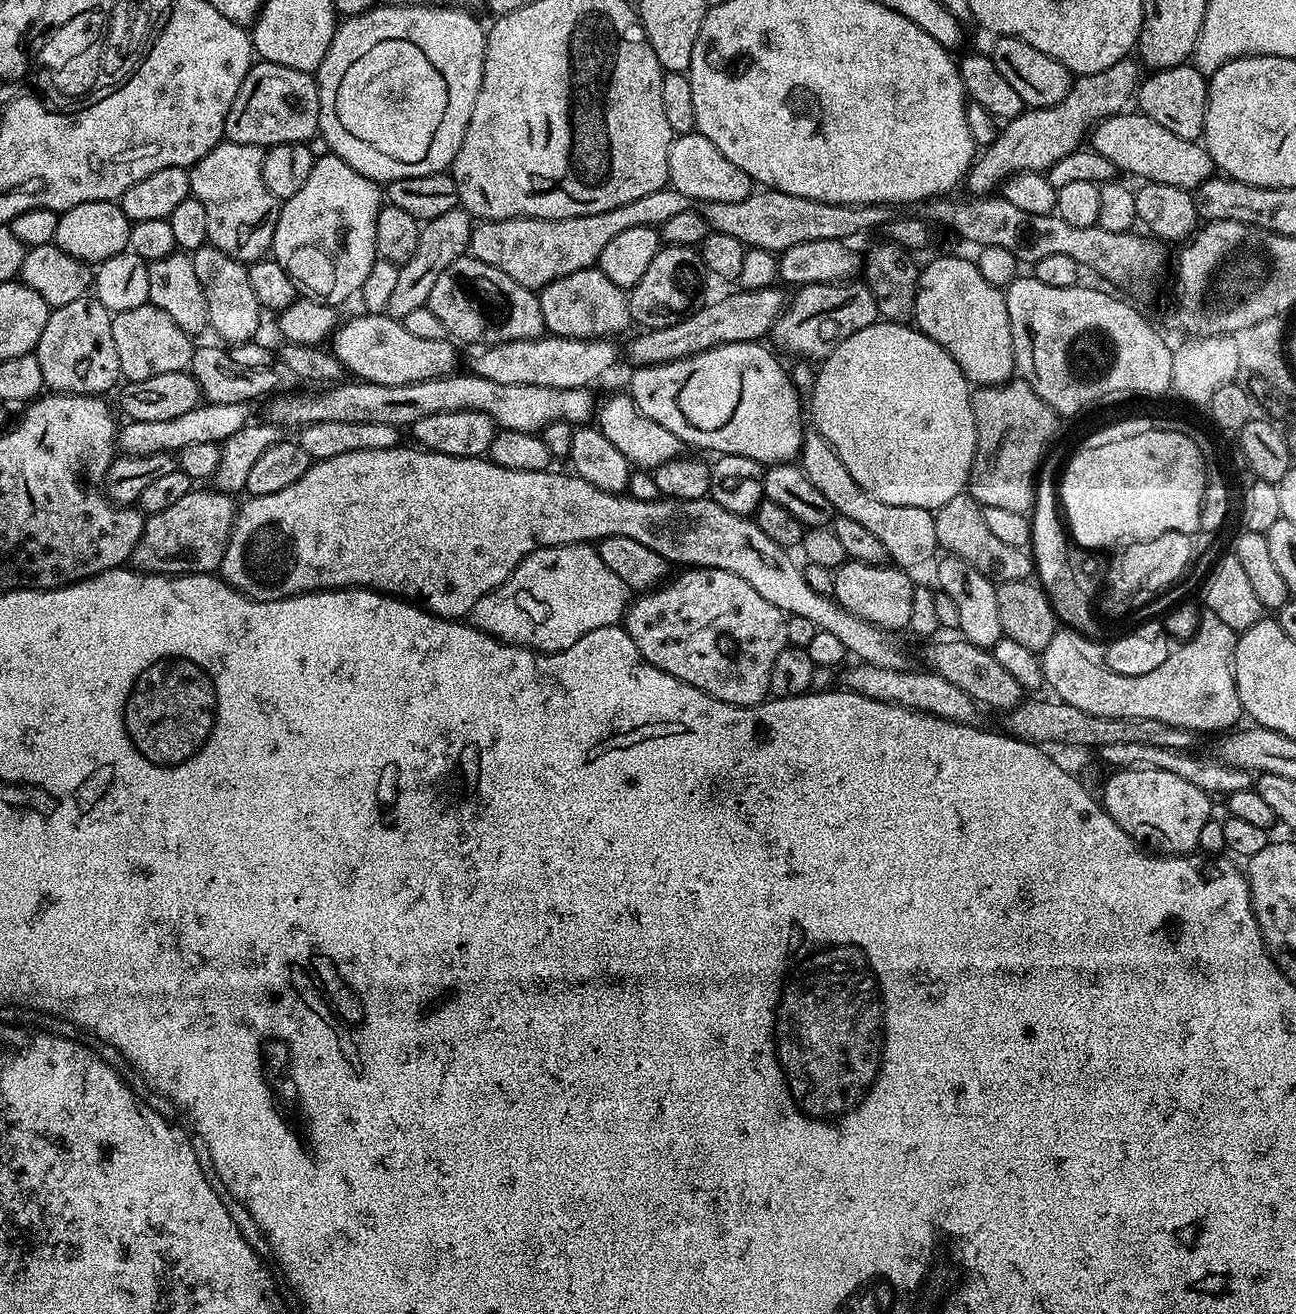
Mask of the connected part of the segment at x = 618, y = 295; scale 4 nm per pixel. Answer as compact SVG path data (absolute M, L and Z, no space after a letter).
M599 267L583 268L574 274L568 274L566 278L560 278L553 284L547 284L538 292L542 316L547 331L554 336L565 336L566 338L578 338L579 340L607 340L617 338L628 327L633 327L632 311L628 301L629 293L623 288L614 286L606 274L600 272Z

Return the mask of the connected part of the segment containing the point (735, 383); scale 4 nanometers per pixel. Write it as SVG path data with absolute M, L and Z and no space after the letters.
M760 342L750 344L723 344L701 356L675 360L669 364L652 364L635 369L632 376L631 395L646 414L654 418L658 426L666 426L685 445L709 448L715 454L754 458L758 463L771 466L787 464L801 455L806 439L804 412L800 409L800 396L790 372L780 365L780 360Z

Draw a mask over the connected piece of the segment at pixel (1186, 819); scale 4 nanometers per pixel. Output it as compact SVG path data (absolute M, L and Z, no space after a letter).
M1118 770L1112 775L1104 788L1102 803L1122 830L1129 832L1133 840L1160 854L1186 856L1195 853L1213 819L1213 797L1198 790L1194 782L1170 774L1170 770Z

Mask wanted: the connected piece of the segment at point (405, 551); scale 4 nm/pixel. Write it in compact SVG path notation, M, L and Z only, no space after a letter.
M397 446L386 450L364 450L362 452L351 452L350 454L330 458L313 463L308 473L300 483L290 486L282 492L275 492L272 495L262 496L253 495L253 500L248 500L242 504L242 519L239 521L239 531L232 537L232 543L228 549L226 557L227 563L232 563L232 573L226 579L233 588L240 589L252 600L289 600L292 596L303 596L305 593L318 592L321 590L343 590L345 588L371 588L377 592L383 592L389 596L399 596L409 602L415 602L422 608L433 612L435 616L442 616L445 620L460 620L471 613L472 608L480 601L483 596L495 592L510 579L513 572L519 568L522 561L531 556L534 552L539 552L541 548L560 548L563 544L592 544L593 542L604 541L611 536L621 536L640 542L642 546L649 547L657 554L661 555L666 561L673 565L691 566L694 568L713 568L714 570L730 570L730 574L738 574L742 582L750 582L770 606L778 606L789 617L797 620L809 620L816 624L821 632L834 634L842 642L842 646L848 648L849 653L857 661L883 668L907 669L908 652L904 649L904 644L900 641L901 637L895 632L889 632L886 628L879 628L877 624L866 622L858 618L852 612L848 612L840 605L839 601L831 596L818 594L810 582L806 582L804 568L796 565L791 560L789 553L785 549L779 548L774 542L774 538L766 538L762 530L757 526L755 519L747 516L739 516L730 510L726 510L715 498L705 498L703 500L669 500L661 498L659 500L637 500L631 494L617 494L598 490L590 482L586 482L580 476L557 470L547 472L531 472L530 470L506 470L502 466L493 464L491 459L475 456L474 458L462 458L461 456L447 456L427 450L419 450L417 447L404 448Z

